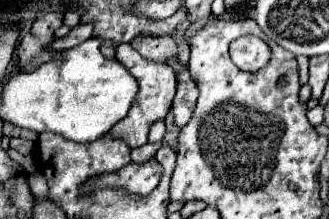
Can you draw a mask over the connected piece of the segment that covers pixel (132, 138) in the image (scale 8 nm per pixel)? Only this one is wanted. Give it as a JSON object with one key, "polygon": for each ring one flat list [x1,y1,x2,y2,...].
{"polygon":[[121,44,117,48,115,58,123,66,127,66,127,70,133,74,133,78,139,84,139,92,135,96,135,102,133,102,129,114,111,130,111,134,123,138,129,144,129,148,139,148,139,146,147,144,147,134,149,134,151,124,157,120,163,120,171,108,171,102,175,96,175,72,163,62,153,62,153,60,143,58,139,52,135,52,131,48,131,44]]}

